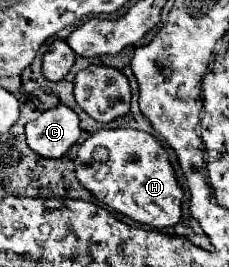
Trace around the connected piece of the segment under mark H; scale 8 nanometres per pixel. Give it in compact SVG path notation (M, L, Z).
M117 128L91 134L75 158L77 180L103 204L141 224L155 228L175 226L181 218L183 190L175 178L165 148L147 132Z

